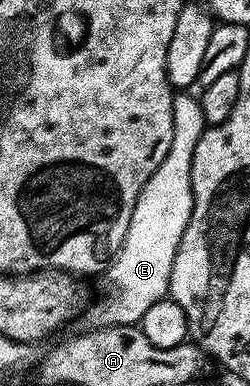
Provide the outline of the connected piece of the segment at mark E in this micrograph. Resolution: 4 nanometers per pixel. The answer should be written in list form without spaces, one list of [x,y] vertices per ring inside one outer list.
[[[186,91],[174,93],[172,147],[168,147],[164,163],[152,171],[136,199],[136,207],[132,207],[132,219],[128,223],[124,243],[104,273],[104,277],[110,280],[110,290],[90,310],[85,310],[87,326],[103,329],[109,325],[138,325],[144,311],[170,292],[172,263],[194,206],[190,174],[192,155],[196,151],[196,143],[200,143],[200,135],[208,128],[201,100],[190,95]]]

